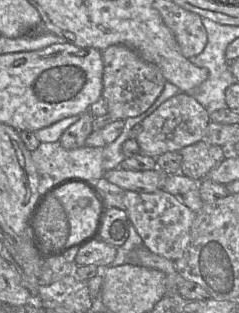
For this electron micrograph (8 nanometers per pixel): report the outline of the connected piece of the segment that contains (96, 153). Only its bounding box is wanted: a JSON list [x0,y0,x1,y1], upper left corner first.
[31,82,181,182]

